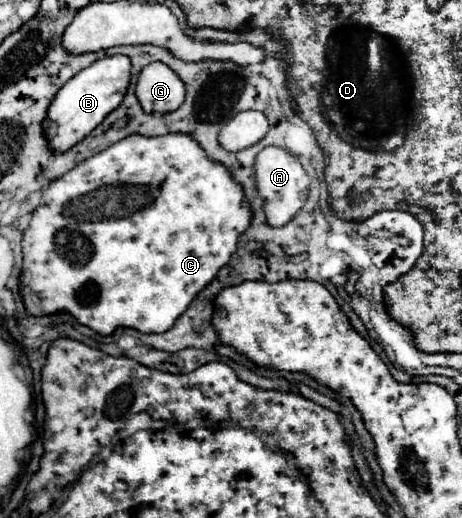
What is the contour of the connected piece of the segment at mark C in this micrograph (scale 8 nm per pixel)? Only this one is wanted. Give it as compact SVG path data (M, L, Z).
M131 135L105 151L81 161L63 177L51 181L49 189L41 197L41 205L33 211L33 219L23 233L23 275L21 275L21 299L25 317L45 315L69 315L77 323L91 327L99 335L113 335L119 327L135 329L141 333L165 333L173 327L177 317L189 307L193 297L215 277L215 273L229 261L235 249L237 237L247 229L251 221L249 207L239 183L229 177L229 171L207 159L205 151L189 135L163 135L163 137L141 137Z

